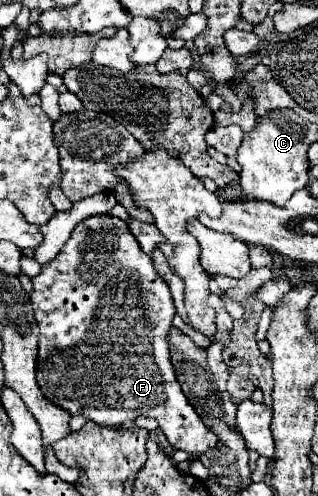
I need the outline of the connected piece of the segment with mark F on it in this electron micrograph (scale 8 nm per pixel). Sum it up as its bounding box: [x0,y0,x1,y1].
[30,215,216,459]

